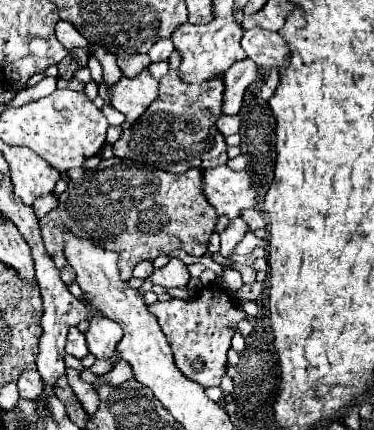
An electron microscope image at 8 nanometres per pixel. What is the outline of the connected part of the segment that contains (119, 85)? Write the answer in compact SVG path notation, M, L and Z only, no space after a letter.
M143 71L133 79L121 77L111 87L111 105L125 115L127 123L137 121L155 99L157 99L157 81L149 75L149 71Z

